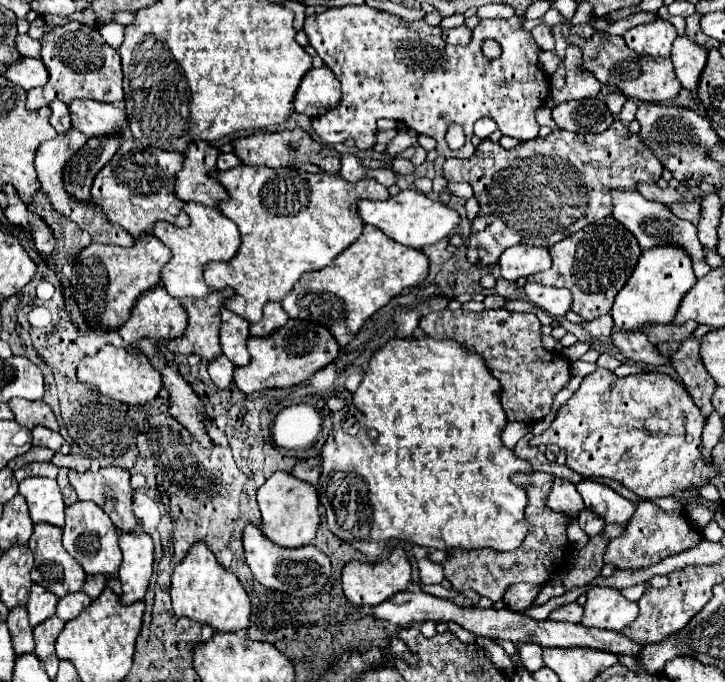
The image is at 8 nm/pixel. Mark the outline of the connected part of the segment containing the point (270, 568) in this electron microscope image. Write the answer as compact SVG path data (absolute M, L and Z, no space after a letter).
M248 524L242 532L242 546L246 552L246 560L248 566L254 574L254 578L270 588L270 590L280 590L284 594L296 596L296 598L304 598L304 596L314 596L318 590L322 590L330 578L330 558L320 552L316 546L300 546L300 548L280 548L278 544L274 544L272 540L268 540L264 536L264 532L254 526Z

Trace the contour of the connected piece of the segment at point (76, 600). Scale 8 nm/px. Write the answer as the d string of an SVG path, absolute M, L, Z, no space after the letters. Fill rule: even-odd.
M76 592L76 594L66 594L64 598L58 600L58 608L56 608L56 616L62 620L72 620L76 618L88 604L90 604L90 596L84 592Z

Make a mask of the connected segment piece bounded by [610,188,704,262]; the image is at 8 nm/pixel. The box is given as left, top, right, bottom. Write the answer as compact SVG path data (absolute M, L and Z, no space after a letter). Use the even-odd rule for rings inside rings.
M618 188L618 190L610 190L610 196L612 196L612 216L624 226L628 228L634 238L638 240L640 248L646 250L646 248L654 248L658 244L678 244L682 248L686 248L690 252L690 258L694 262L698 260L704 260L704 252L702 252L702 244L698 242L698 236L696 236L696 226L674 216L664 204L660 202L652 202L652 200L646 200L638 190L624 190L624 188Z

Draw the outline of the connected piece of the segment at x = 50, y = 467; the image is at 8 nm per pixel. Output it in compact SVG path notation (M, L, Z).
M32 462L24 466L28 476L46 476L46 478L56 478L58 468L52 462Z

